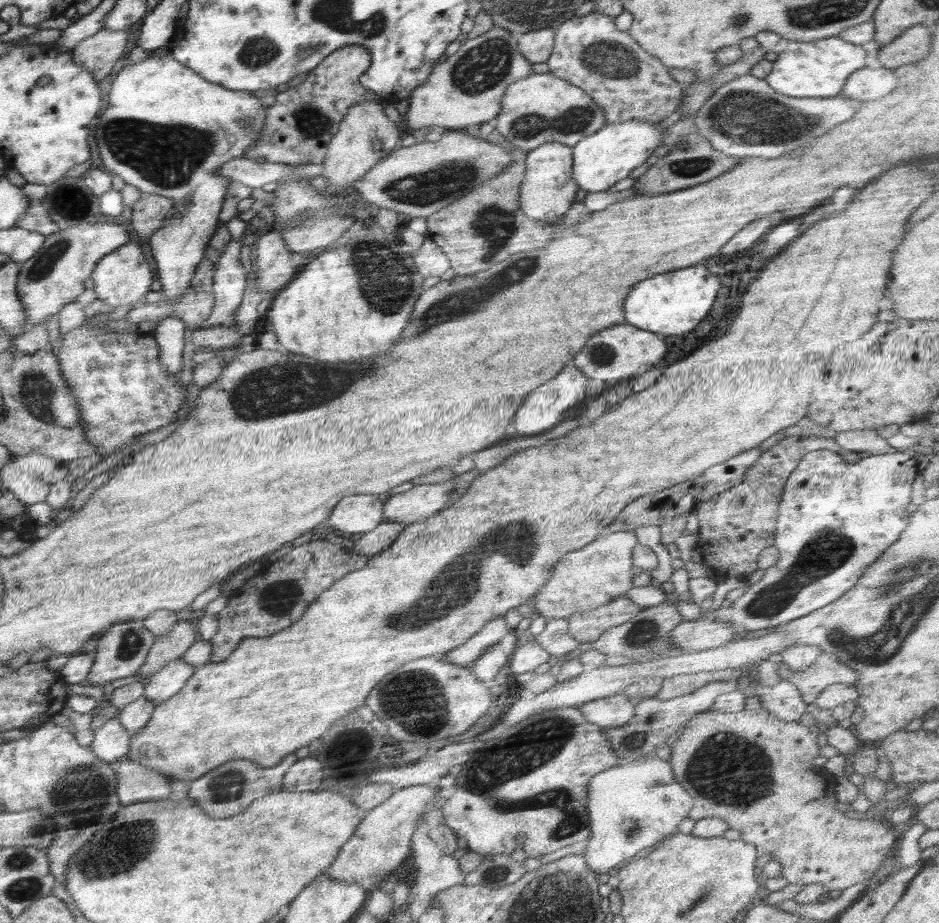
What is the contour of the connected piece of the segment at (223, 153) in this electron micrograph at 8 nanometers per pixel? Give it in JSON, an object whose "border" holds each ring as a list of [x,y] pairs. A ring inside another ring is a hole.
{"border":[[[148,52],[148,56],[145,60],[142,60],[142,62],[138,62],[137,64],[128,64],[120,74],[116,76],[116,80],[114,80],[112,88],[110,88],[110,94],[108,94],[108,103],[106,103],[108,106],[106,106],[104,113],[98,116],[98,120],[96,121],[94,136],[98,143],[100,158],[102,158],[102,162],[108,170],[111,170],[113,174],[121,176],[126,184],[136,186],[142,193],[158,194],[175,203],[171,209],[172,217],[166,219],[166,225],[164,225],[164,227],[159,227],[154,231],[154,235],[150,237],[149,241],[152,254],[155,255],[157,265],[159,266],[158,280],[162,285],[160,293],[162,293],[163,297],[172,298],[182,295],[182,293],[191,286],[194,273],[196,273],[196,265],[200,264],[203,255],[206,254],[208,242],[218,227],[218,216],[225,201],[224,196],[226,196],[226,190],[228,190],[228,186],[232,184],[232,179],[226,179],[224,175],[216,173],[216,170],[218,170],[224,162],[228,162],[228,160],[244,158],[244,154],[259,142],[259,139],[263,134],[262,128],[264,126],[264,118],[263,120],[259,120],[258,115],[261,114],[261,111],[270,107],[270,104],[274,102],[275,100],[272,100],[272,98],[260,98],[260,96],[252,94],[251,91],[227,90],[222,85],[208,82],[208,80],[202,78],[200,74],[193,72],[190,68],[183,66],[181,63],[178,63],[171,57],[171,55],[156,57],[153,56],[152,52]]]}

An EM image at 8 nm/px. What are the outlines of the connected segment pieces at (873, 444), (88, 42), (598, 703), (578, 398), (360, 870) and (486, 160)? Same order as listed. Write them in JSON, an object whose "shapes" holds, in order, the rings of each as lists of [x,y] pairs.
{"shapes":[[[[877,429],[848,430],[833,435],[833,439],[844,450],[854,450],[854,452],[872,452],[872,454],[886,454],[886,452],[896,452],[890,447],[886,439],[878,435]]],[[[130,27],[124,30],[102,29],[78,42],[72,50],[75,63],[88,66],[96,80],[102,81],[122,56],[130,38]]],[[[625,694],[603,697],[577,706],[588,722],[601,728],[614,728],[628,724],[634,718],[636,702]]],[[[566,366],[556,377],[550,382],[538,386],[536,390],[532,390],[532,394],[528,394],[528,398],[524,398],[524,402],[520,404],[514,420],[512,420],[512,428],[516,435],[535,435],[550,430],[558,423],[566,420],[570,416],[570,410],[574,406],[580,405],[587,396],[588,377],[580,372],[575,366]]],[[[430,783],[394,791],[382,804],[367,811],[352,837],[342,845],[326,875],[346,883],[368,884],[367,879],[371,875],[378,876],[378,883],[390,880],[392,870],[411,855],[418,817],[424,813],[426,803],[438,796],[441,796],[438,784]]],[[[467,130],[444,131],[438,142],[416,143],[409,147],[399,146],[387,157],[384,157],[376,166],[372,166],[360,180],[350,186],[350,192],[359,195],[365,203],[375,209],[386,208],[397,213],[406,214],[408,218],[428,218],[438,210],[449,206],[463,198],[470,190],[482,186],[484,182],[500,174],[500,170],[512,164],[510,149],[502,145],[491,143],[482,136],[472,136]]]]}

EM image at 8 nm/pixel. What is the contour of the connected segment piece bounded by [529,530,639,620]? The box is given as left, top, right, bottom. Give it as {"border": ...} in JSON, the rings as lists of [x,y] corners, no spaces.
{"border":[[[618,531],[606,538],[598,536],[581,550],[566,554],[552,570],[549,582],[530,599],[537,613],[550,618],[568,619],[572,614],[586,613],[625,596],[633,588],[633,566],[631,552],[639,546],[636,531]]]}

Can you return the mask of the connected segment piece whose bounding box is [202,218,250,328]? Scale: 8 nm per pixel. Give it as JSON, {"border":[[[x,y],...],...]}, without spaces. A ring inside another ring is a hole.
{"border":[[[234,218],[226,224],[228,232],[230,232],[232,236],[232,240],[228,246],[226,246],[224,252],[214,254],[214,284],[212,284],[210,288],[213,292],[213,306],[210,316],[208,316],[202,324],[204,328],[220,325],[224,325],[224,327],[238,327],[236,320],[234,320],[234,310],[242,303],[244,290],[246,289],[247,281],[250,279],[246,269],[244,269],[244,266],[240,262],[240,248],[242,248],[244,244],[242,234],[244,234],[247,222],[244,222],[240,218]]]}

